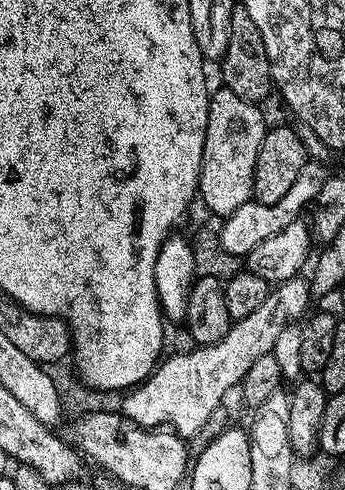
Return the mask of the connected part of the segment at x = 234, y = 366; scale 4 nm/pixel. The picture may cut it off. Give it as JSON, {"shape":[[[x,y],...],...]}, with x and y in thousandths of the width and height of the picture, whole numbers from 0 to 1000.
{"shape":[[[872,563],[841,567],[838,573],[806,578],[774,602],[768,614],[742,635],[728,637],[722,645],[684,651],[664,678],[641,694],[617,704],[571,706],[548,718],[530,718],[493,731],[481,729],[446,761],[420,778],[406,780],[400,788],[365,798],[351,831],[354,843],[383,861],[400,861],[403,867],[429,873],[493,873],[504,884],[522,890],[545,890],[562,878],[591,876],[603,867],[617,837],[632,829],[649,827],[658,802],[670,788],[690,790],[722,751],[733,747],[762,727],[794,716],[803,688],[843,659],[870,655],[890,639],[896,612],[904,614],[899,596],[899,578]]]}

